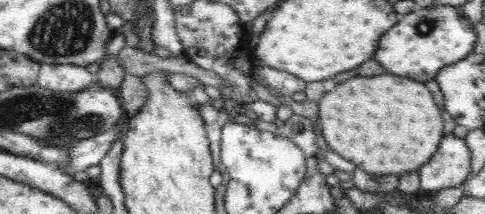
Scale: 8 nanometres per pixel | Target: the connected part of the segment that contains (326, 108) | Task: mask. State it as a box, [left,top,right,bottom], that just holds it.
[318,74,444,175]

